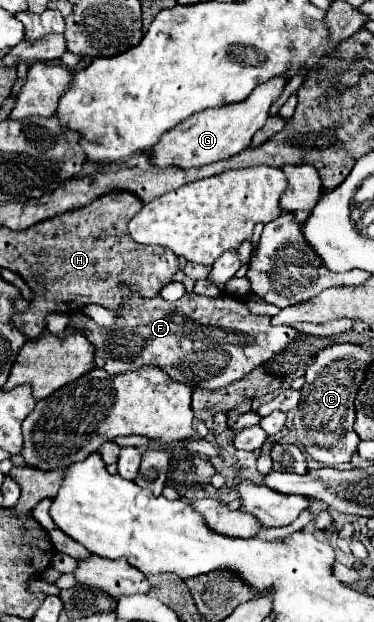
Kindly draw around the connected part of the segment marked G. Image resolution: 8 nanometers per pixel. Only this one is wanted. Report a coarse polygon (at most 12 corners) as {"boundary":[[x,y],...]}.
{"boundary":[[286,79],[192,115],[150,149],[156,167],[230,159],[266,123]]}

